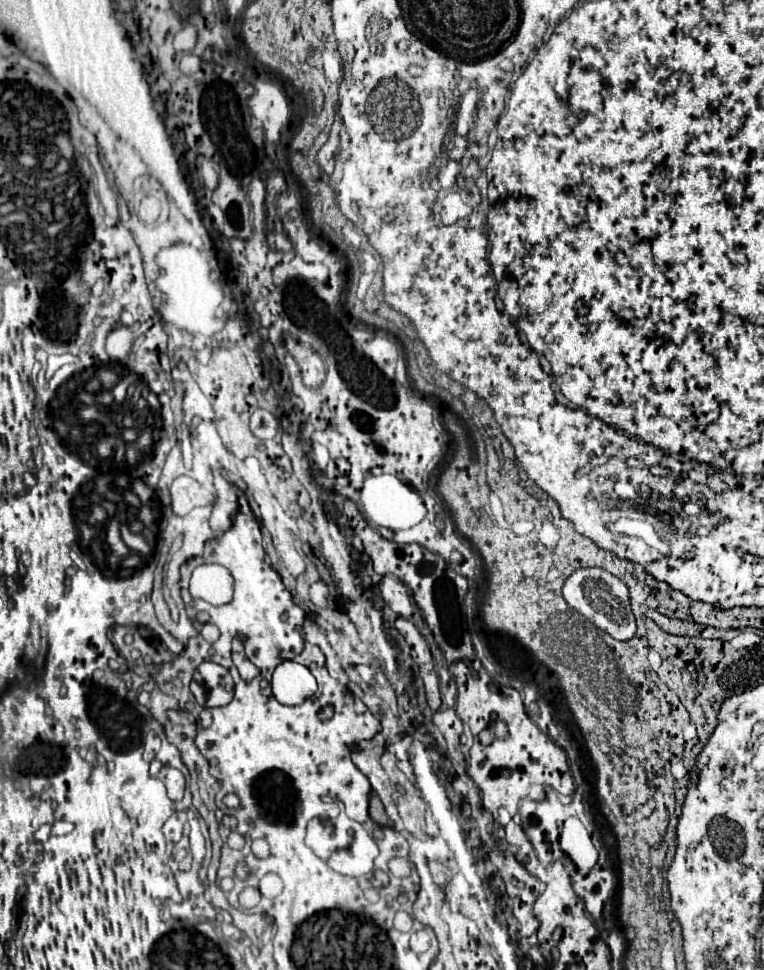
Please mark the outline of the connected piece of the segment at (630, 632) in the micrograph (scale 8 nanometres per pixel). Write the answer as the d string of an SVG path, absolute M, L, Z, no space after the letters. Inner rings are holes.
M578 569L572 573L564 583L564 599L570 607L574 607L580 615L584 615L590 623L594 623L598 629L606 631L616 641L628 641L636 635L636 621L630 609L630 597L628 587L624 581L614 577L612 573L604 569Z

